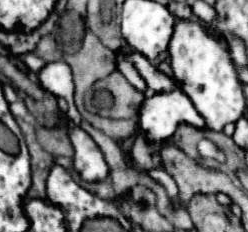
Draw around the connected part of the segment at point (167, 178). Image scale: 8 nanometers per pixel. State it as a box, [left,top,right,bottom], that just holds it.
[147,167,179,199]

